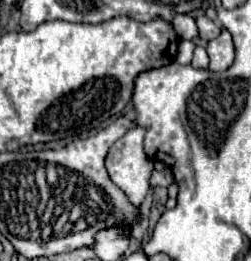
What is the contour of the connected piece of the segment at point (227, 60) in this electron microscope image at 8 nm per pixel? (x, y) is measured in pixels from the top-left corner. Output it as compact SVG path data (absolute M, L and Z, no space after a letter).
M221 29L219 37L207 43L207 53L209 53L209 69L211 71L225 71L233 65L235 59L235 49L233 49L233 39L227 29Z

